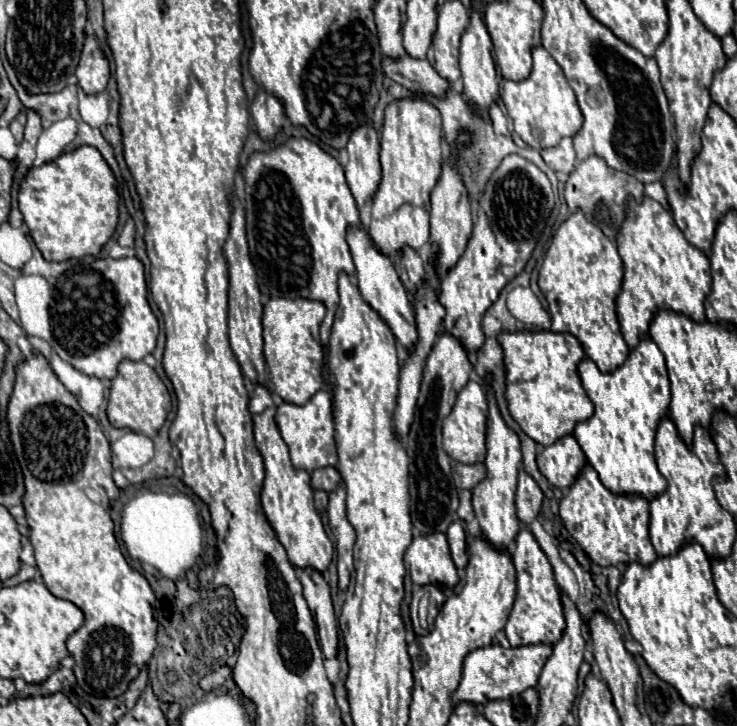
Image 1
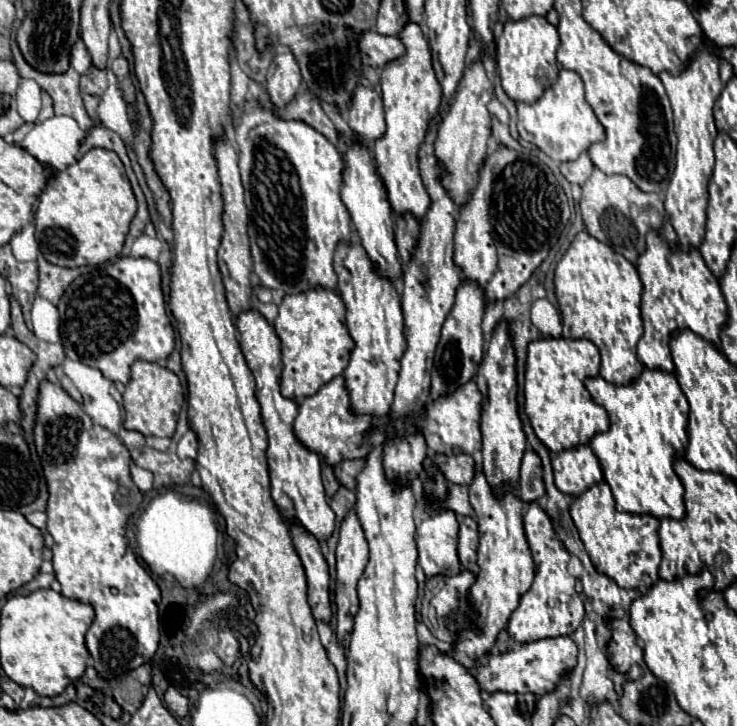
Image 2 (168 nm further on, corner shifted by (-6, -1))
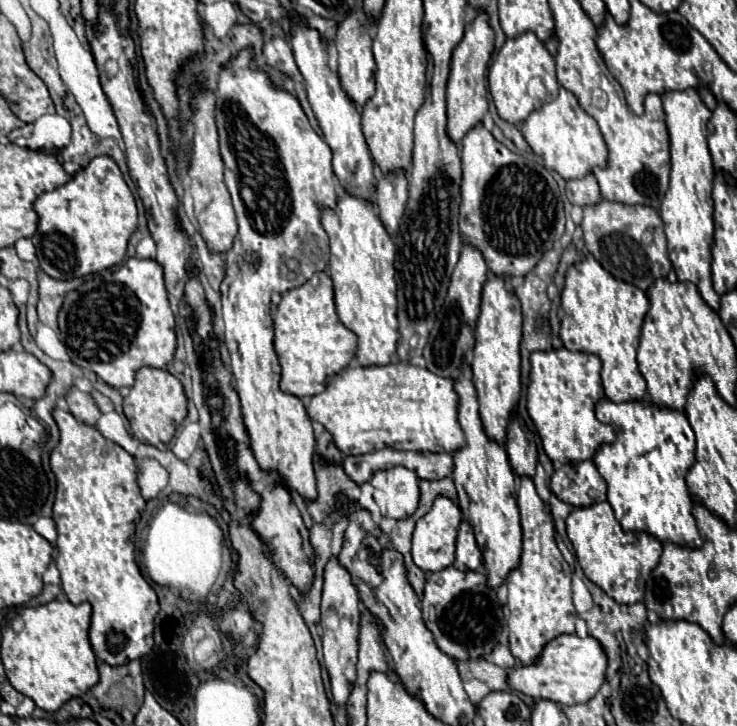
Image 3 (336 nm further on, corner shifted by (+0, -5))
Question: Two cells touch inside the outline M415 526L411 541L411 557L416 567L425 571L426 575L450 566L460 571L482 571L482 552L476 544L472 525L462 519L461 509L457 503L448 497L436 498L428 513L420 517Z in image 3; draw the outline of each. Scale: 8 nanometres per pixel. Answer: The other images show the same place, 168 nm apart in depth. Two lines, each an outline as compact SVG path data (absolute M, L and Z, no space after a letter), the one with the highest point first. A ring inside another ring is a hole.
M440 496L436 498L428 513L416 521L411 541L411 557L416 567L425 571L426 575L453 566L456 536L461 520L459 505L448 497Z
M462 519L455 542L455 560L453 566L460 571L482 571L482 552L476 544L473 528Z

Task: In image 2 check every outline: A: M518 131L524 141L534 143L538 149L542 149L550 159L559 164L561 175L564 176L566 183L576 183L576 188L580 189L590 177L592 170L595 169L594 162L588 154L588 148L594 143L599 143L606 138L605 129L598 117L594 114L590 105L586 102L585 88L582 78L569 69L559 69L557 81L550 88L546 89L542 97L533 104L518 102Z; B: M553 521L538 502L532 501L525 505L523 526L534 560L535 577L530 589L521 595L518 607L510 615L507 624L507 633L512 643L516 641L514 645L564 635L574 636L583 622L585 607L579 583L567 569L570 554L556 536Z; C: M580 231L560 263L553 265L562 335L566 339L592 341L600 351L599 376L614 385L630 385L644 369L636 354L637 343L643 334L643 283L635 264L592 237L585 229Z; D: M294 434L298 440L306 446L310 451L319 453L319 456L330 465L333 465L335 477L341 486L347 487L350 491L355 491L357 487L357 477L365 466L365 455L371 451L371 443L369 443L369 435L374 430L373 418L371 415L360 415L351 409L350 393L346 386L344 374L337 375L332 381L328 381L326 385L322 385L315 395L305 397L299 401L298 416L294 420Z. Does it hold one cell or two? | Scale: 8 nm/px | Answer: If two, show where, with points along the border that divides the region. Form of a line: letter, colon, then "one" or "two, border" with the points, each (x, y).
A: two, border (586, 152), (584, 151), (576, 160), (562, 161), (559, 164)
B: one
C: one
D: two, border (364, 457), (340, 460), (333, 465)

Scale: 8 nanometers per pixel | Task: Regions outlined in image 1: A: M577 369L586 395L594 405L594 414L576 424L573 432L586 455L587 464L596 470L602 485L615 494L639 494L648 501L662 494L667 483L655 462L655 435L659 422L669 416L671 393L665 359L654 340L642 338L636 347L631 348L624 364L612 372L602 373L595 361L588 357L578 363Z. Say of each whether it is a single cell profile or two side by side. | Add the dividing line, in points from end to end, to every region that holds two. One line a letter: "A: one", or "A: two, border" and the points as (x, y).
A: one

